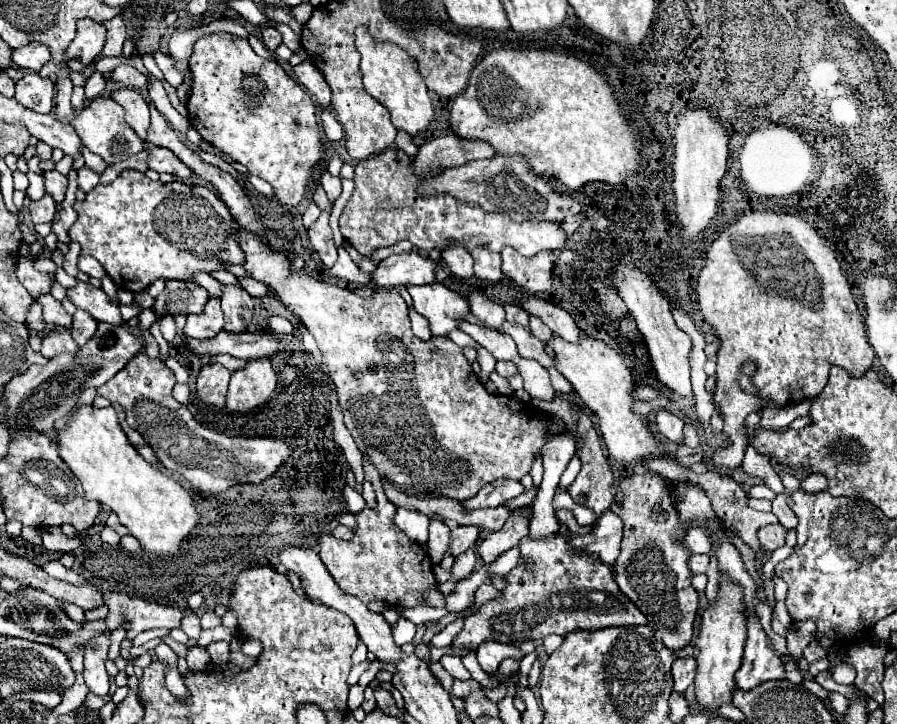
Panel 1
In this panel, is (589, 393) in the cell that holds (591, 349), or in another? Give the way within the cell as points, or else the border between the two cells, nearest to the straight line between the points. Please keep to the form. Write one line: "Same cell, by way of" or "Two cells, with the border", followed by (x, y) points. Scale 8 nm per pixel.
Same cell, by way of (595, 371)

